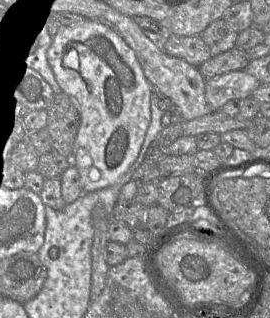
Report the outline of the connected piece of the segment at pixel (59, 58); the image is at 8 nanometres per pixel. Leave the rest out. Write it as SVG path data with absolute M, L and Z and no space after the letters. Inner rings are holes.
M94 19L63 24L51 35L48 61L61 90L77 104L80 125L74 140L72 163L77 167L83 192L114 185L136 160L150 120L152 85L144 75L134 51L112 28Z

